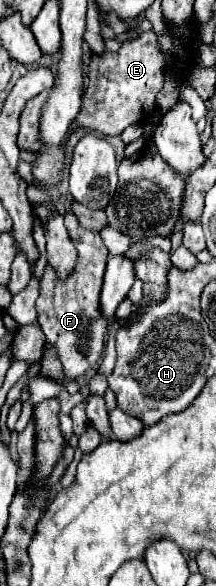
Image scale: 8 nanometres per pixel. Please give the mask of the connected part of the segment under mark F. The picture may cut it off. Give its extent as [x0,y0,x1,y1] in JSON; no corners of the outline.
[37,213,109,379]

